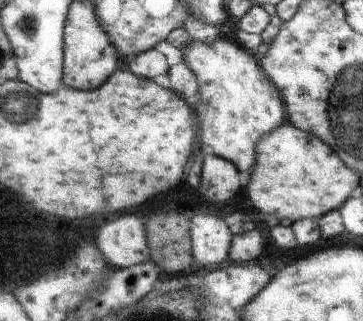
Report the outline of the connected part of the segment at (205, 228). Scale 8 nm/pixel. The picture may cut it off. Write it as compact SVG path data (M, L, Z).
M197 214L192 218L192 242L195 257L202 271L214 268L228 258L232 234L224 220L208 214Z

